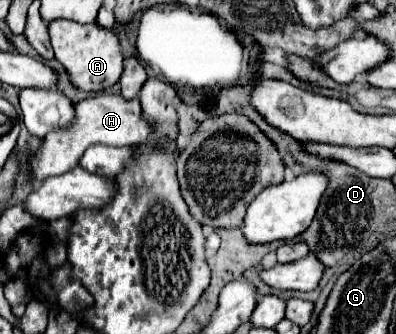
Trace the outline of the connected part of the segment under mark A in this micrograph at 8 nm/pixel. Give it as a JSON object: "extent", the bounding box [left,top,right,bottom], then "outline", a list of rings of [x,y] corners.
{"extent":[48,19,122,91],"outline":[[[54,19],[48,23],[50,43],[54,47],[56,59],[66,67],[72,83],[84,91],[100,91],[112,87],[122,73],[122,51],[118,37],[112,29],[104,29],[98,23],[74,23],[68,19]]]}

